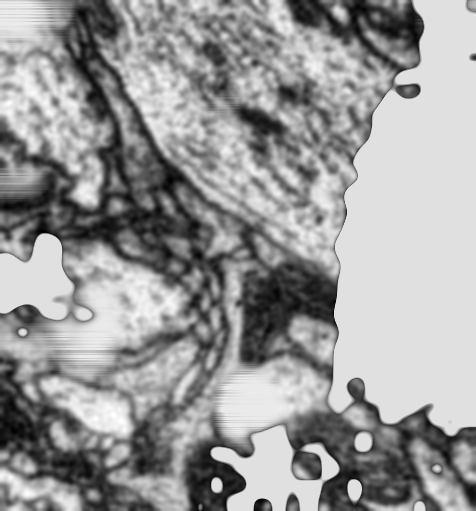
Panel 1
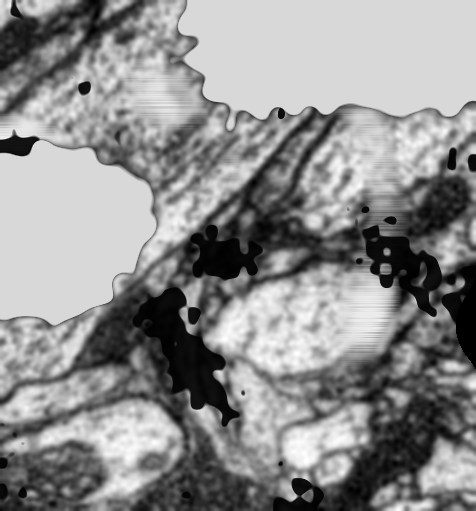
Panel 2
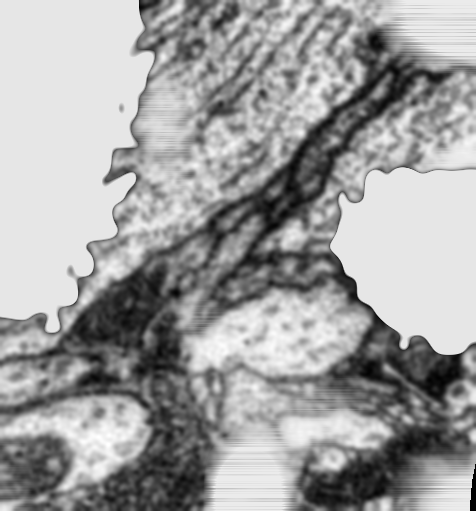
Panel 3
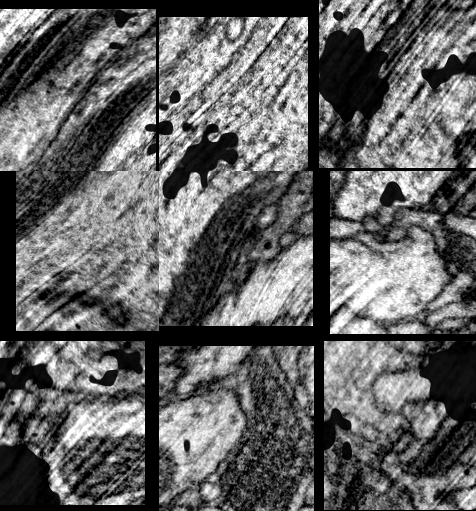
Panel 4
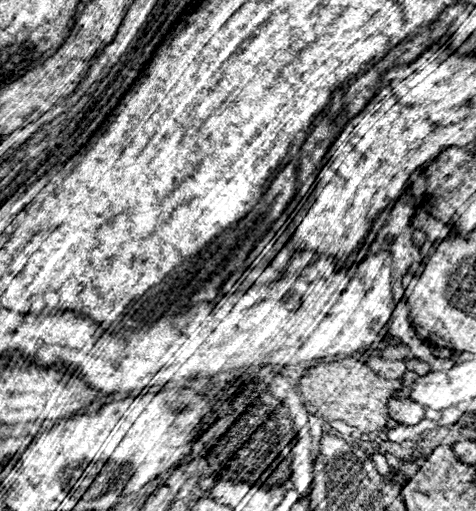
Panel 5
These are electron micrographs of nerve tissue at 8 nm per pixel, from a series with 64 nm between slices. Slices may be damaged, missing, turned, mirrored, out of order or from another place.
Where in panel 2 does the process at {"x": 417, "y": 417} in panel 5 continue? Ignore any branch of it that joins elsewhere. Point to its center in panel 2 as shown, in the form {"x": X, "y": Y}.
{"x": 337, "y": 468}

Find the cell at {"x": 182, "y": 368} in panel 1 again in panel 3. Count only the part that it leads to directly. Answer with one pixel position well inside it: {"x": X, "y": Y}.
{"x": 251, "y": 402}

